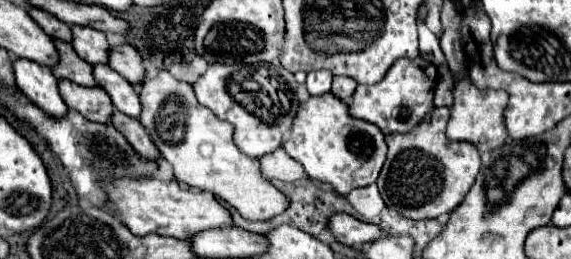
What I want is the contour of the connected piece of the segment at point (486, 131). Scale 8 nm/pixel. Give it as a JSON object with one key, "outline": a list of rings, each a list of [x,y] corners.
{"outline":[[[466,76],[454,84],[454,102],[450,106],[448,138],[458,142],[470,142],[480,152],[494,150],[508,138],[504,128],[504,108],[508,104],[508,94],[504,90],[480,90]]]}

